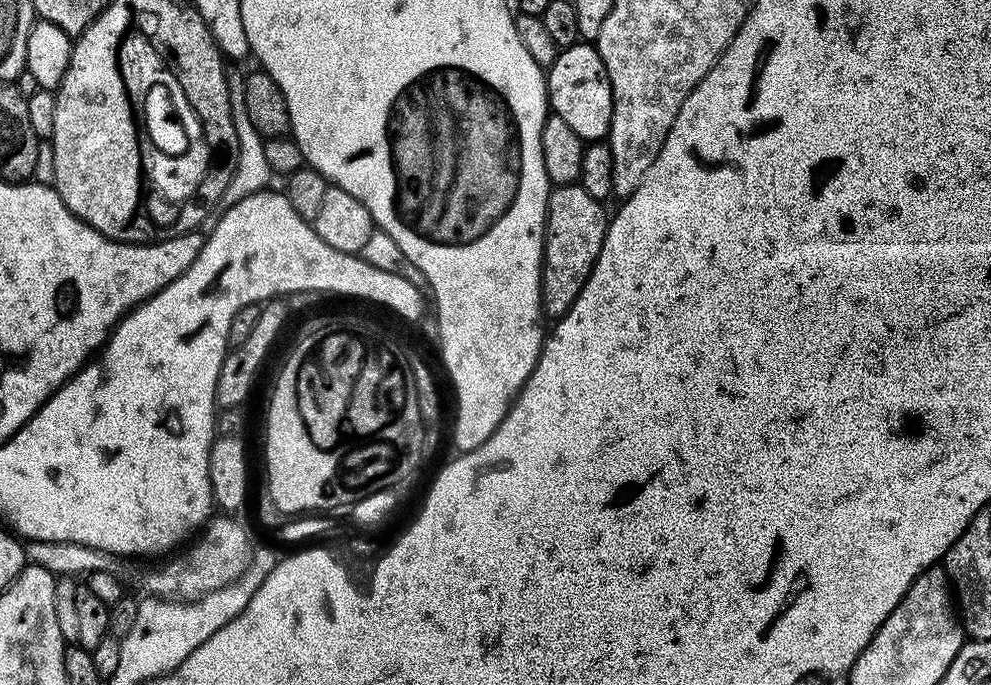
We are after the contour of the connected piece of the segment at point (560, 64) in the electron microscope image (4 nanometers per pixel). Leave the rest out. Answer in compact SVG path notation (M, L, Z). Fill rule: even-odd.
M581 42L557 51L556 61L546 72L548 102L551 111L563 118L584 141L604 140L612 121L612 87L606 66L598 50L588 42Z

